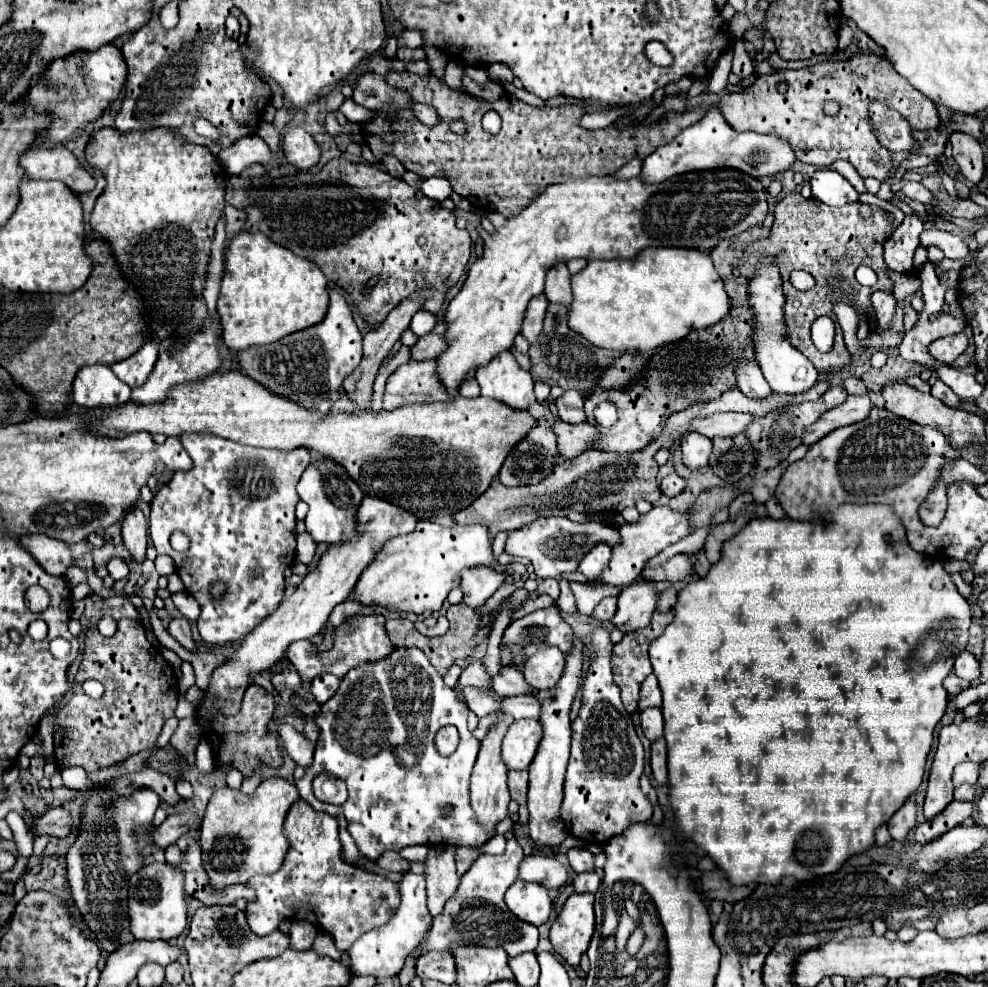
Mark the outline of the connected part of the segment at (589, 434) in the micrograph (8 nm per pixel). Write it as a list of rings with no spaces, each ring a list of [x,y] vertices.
[[[549,403],[549,408],[552,410],[552,414],[556,416],[556,424],[552,426],[552,430],[556,432],[558,436],[558,450],[560,450],[560,456],[564,458],[574,458],[586,450],[592,448],[592,442],[598,442],[600,434],[598,434],[598,426],[590,424],[588,420],[580,422],[580,424],[566,424],[558,418],[556,410],[554,409],[554,403]]]

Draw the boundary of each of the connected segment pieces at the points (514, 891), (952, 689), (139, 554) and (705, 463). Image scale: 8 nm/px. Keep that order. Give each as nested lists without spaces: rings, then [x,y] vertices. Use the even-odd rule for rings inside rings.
[[[518,878],[508,888],[504,900],[520,920],[534,926],[542,926],[552,912],[552,898],[548,896],[546,886],[538,886],[538,882],[522,882]]]
[[[948,674],[946,680],[944,680],[944,688],[946,688],[946,692],[948,692],[950,696],[954,696],[954,694],[966,690],[968,686],[970,686],[970,684],[968,684],[966,680],[960,680],[956,674]]]
[[[134,508],[122,520],[122,540],[132,558],[140,564],[146,558],[146,542],[148,542],[148,524],[144,514]]]
[[[686,434],[682,438],[682,462],[690,470],[702,470],[710,466],[712,440],[700,434]]]

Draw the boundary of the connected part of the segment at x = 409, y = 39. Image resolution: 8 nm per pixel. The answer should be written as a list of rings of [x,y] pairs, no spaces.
[[[407,30],[401,35],[402,42],[408,46],[408,48],[417,48],[422,45],[422,36],[419,30]]]

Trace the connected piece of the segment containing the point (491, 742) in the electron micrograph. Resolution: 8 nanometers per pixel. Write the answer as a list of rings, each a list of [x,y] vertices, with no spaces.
[[[504,716],[486,734],[486,738],[482,740],[478,760],[476,760],[474,770],[472,770],[472,780],[470,780],[470,804],[472,804],[472,810],[476,814],[478,824],[488,832],[490,838],[496,834],[496,824],[508,816],[508,802],[510,802],[510,794],[508,794],[508,788],[506,788],[506,772],[508,770],[506,770],[506,766],[504,766],[504,762],[500,758],[500,744],[502,744],[502,738],[504,738],[508,726],[512,724],[512,720],[514,720],[512,716]]]

